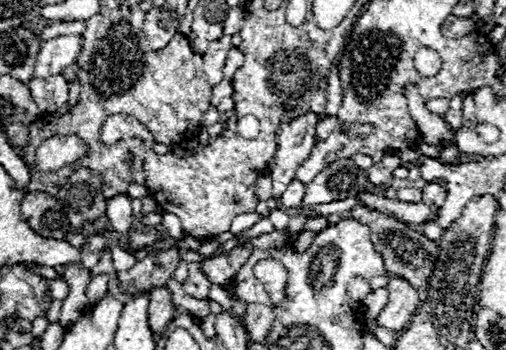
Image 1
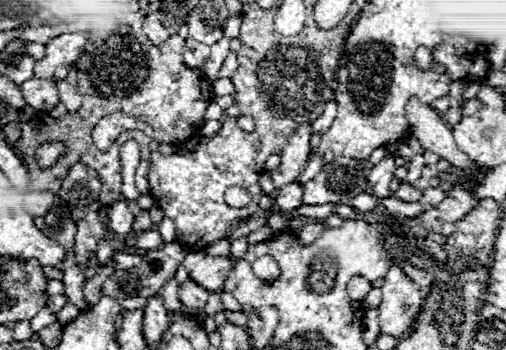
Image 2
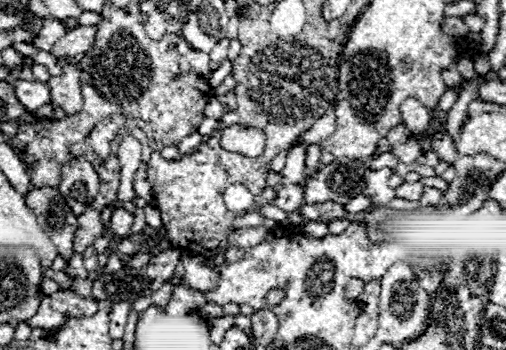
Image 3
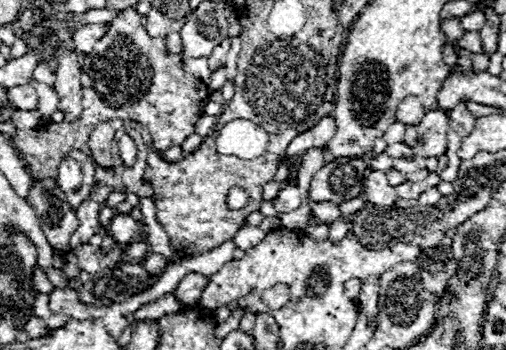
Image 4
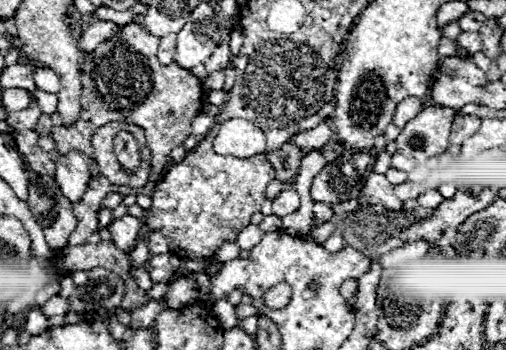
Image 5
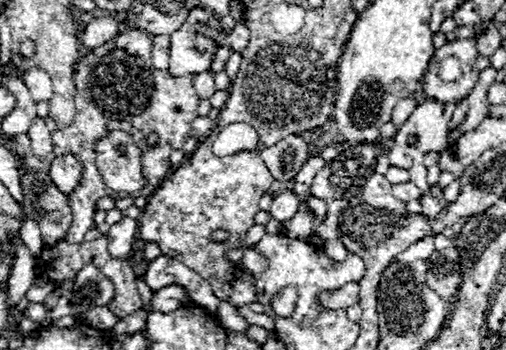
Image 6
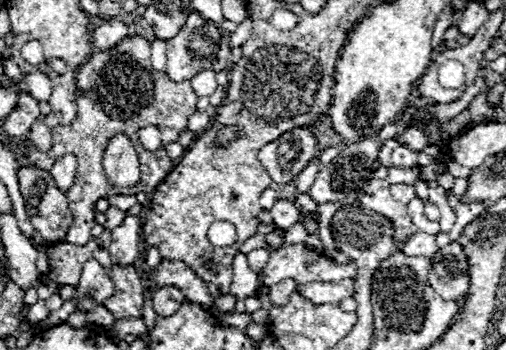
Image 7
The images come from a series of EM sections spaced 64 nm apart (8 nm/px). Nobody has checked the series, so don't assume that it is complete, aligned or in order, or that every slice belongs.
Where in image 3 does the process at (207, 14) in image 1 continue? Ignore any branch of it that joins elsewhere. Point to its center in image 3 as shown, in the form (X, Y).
(204, 30)

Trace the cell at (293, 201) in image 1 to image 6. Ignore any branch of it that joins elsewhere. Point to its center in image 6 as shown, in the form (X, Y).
(285, 206)

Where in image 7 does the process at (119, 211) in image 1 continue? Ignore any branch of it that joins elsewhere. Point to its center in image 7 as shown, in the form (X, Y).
(125, 244)

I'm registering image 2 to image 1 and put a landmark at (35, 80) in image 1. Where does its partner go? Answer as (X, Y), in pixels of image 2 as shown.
(34, 80)

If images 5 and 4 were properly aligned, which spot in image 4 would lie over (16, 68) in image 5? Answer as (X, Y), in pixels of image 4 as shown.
(16, 68)

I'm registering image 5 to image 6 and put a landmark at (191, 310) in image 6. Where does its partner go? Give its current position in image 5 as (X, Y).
(192, 309)

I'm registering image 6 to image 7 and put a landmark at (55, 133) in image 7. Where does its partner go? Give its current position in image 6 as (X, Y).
(51, 136)

